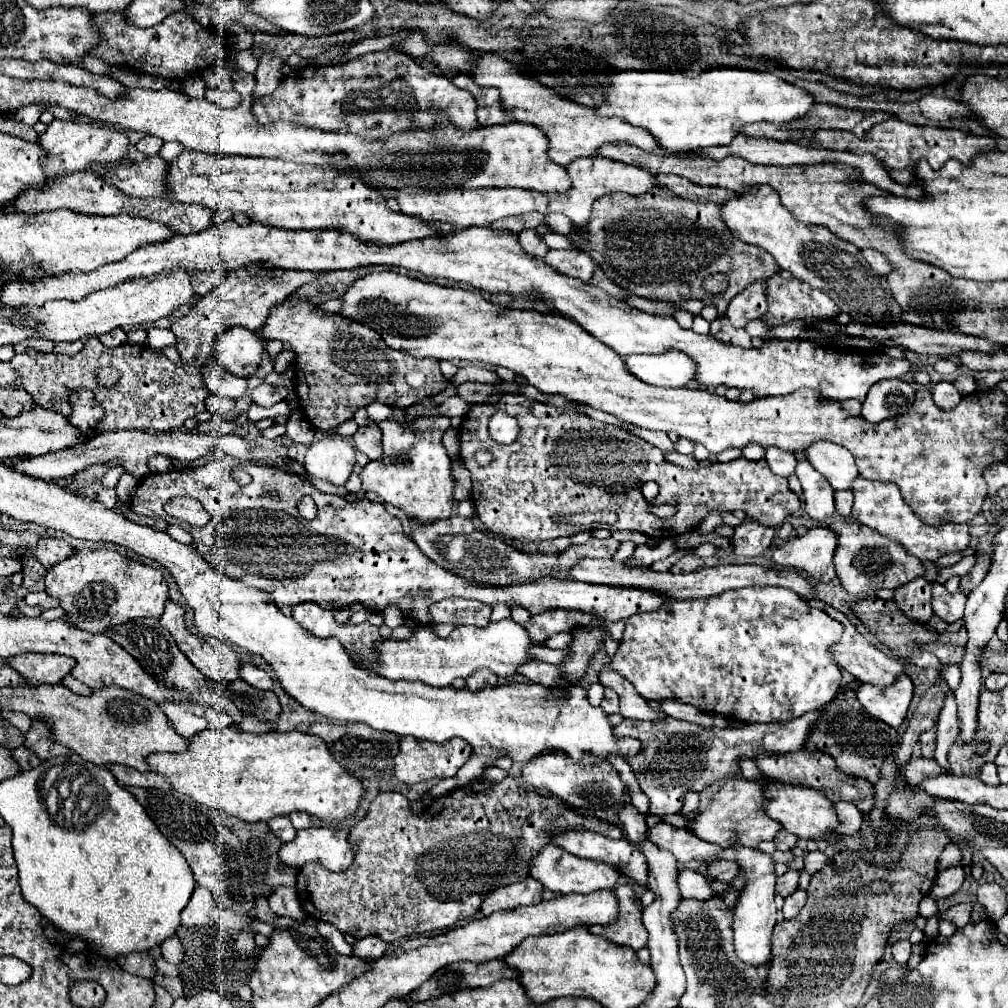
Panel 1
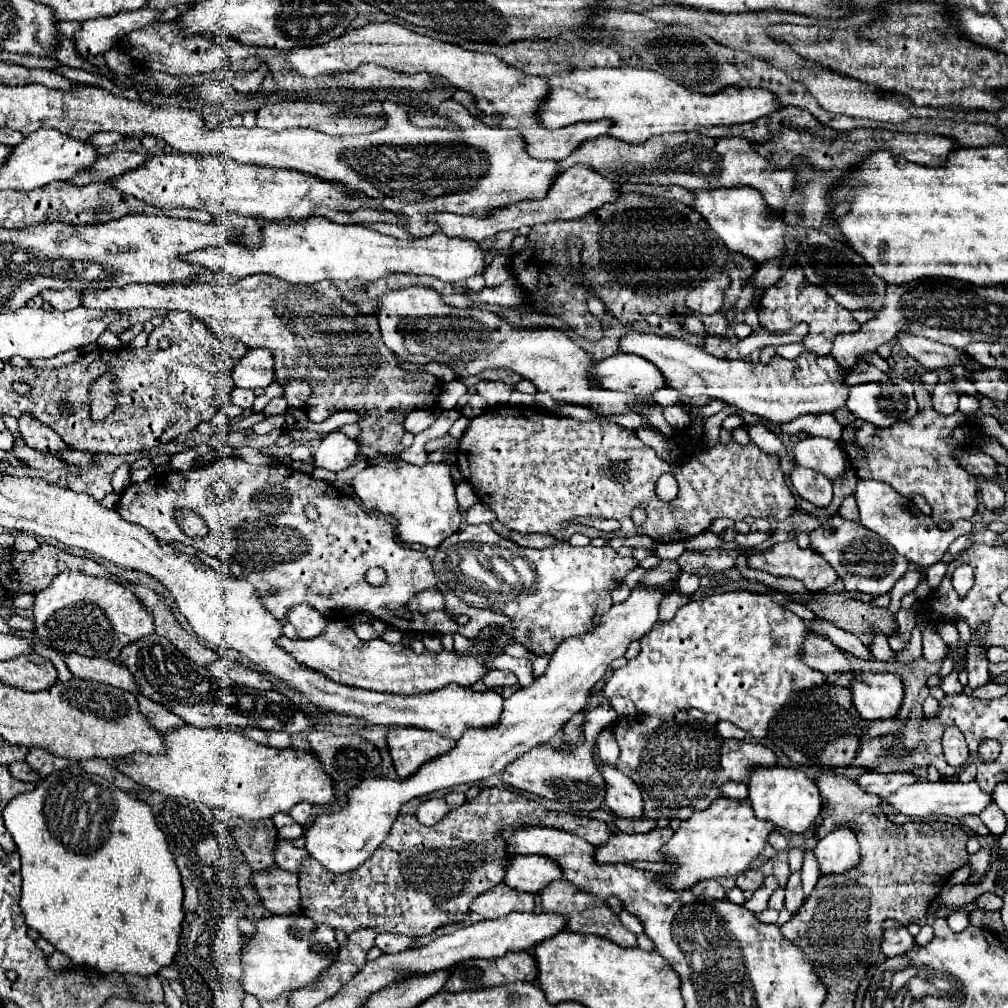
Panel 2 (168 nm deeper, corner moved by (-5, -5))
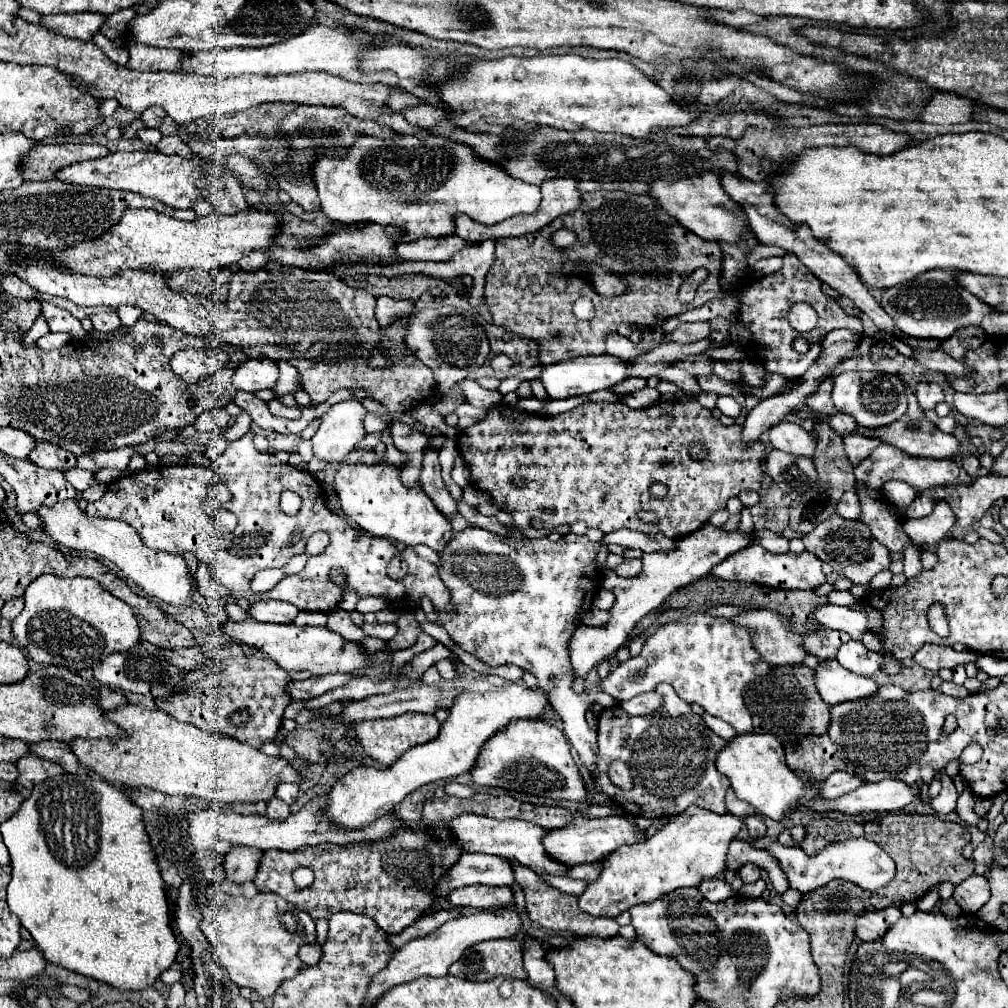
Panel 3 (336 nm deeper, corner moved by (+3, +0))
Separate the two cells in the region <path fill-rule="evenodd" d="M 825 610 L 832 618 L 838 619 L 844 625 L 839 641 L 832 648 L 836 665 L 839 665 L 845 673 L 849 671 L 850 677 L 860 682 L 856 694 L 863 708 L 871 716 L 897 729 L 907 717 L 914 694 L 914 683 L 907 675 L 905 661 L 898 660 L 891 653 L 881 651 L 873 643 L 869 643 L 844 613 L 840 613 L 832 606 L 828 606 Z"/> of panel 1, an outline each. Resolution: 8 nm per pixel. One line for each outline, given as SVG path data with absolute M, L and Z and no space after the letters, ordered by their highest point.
M828 606L825 610L832 618L838 619L844 625L839 641L832 648L834 661L843 672L847 673L849 671L851 673L850 677L860 682L860 684L870 684L882 688L895 683L899 676L907 675L905 661L898 660L891 653L881 651L873 643L869 643L844 613L840 613L832 606Z
M901 675L885 688L860 684L856 694L859 703L871 716L897 729L907 717L913 700L914 683L908 675Z

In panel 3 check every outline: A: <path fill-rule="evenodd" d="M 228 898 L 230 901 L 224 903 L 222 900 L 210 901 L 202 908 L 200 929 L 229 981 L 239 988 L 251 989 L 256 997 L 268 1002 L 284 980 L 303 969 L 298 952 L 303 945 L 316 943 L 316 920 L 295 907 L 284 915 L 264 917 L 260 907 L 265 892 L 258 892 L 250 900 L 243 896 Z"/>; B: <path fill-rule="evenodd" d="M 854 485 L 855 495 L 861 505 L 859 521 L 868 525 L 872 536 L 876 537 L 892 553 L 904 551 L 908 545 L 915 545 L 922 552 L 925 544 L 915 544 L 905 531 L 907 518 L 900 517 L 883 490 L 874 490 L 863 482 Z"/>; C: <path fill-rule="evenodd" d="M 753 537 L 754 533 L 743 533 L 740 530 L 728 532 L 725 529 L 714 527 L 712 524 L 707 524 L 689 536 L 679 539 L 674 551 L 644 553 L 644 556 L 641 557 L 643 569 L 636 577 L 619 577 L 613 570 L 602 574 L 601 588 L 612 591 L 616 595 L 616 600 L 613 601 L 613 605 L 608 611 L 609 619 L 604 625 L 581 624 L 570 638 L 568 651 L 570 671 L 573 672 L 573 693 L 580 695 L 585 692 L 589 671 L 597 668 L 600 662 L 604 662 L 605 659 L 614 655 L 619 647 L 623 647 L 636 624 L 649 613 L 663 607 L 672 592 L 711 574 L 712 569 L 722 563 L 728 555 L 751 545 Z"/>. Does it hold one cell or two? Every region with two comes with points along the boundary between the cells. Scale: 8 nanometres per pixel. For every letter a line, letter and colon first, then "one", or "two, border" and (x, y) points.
A: one
B: one
C: one

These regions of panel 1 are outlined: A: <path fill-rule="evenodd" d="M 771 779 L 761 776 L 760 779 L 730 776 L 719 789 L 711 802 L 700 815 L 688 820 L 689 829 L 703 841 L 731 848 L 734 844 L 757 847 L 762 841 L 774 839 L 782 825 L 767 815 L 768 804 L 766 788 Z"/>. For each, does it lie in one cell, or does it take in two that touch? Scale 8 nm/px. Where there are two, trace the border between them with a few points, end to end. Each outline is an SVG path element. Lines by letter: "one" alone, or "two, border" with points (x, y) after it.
A: one

